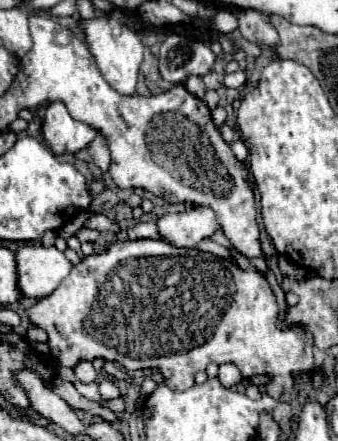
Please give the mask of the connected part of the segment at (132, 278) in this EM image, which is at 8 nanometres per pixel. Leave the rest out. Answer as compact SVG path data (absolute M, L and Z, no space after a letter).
M116 241L106 253L84 257L78 265L72 267L70 275L60 283L60 287L52 295L38 299L26 311L26 315L30 325L40 327L48 333L52 357L60 365L74 369L80 361L106 359L118 361L130 371L156 367L162 371L164 383L176 391L192 387L194 373L206 369L208 363L234 363L244 377L266 375L266 391L274 399L290 393L294 389L296 377L318 373L312 357L312 347L306 339L306 331L300 325L284 325L280 321L276 297L260 271L252 271L250 277L248 271L242 271L228 259L214 259L212 253L202 253L200 257L198 249L186 249L184 277L184 249L174 247L166 241Z

